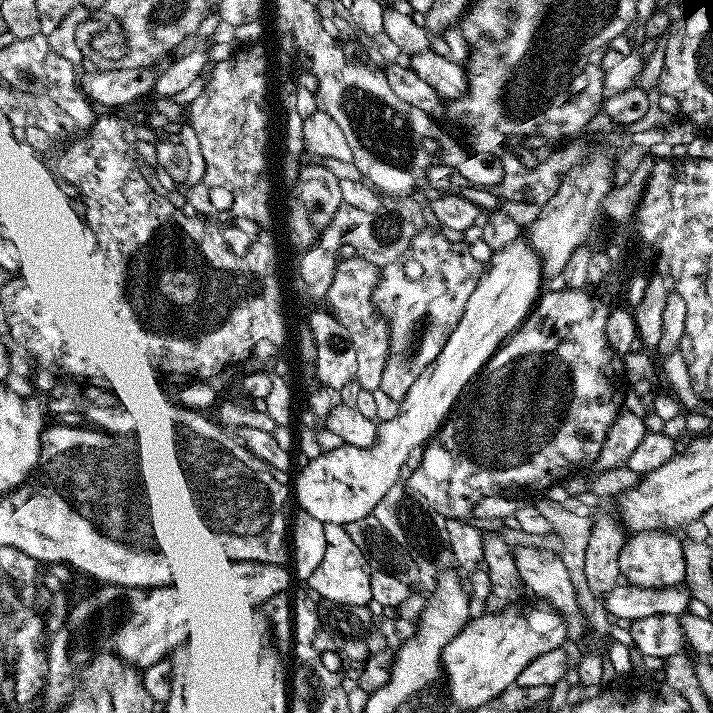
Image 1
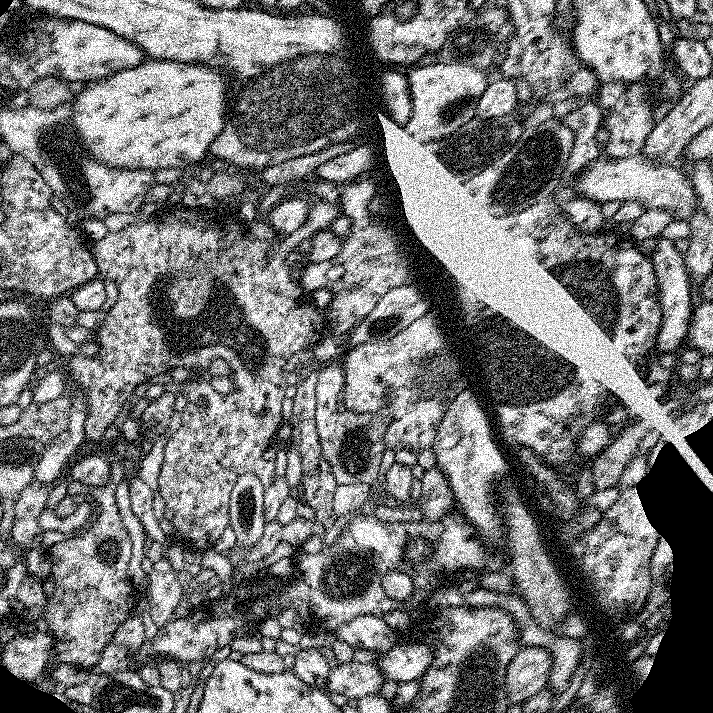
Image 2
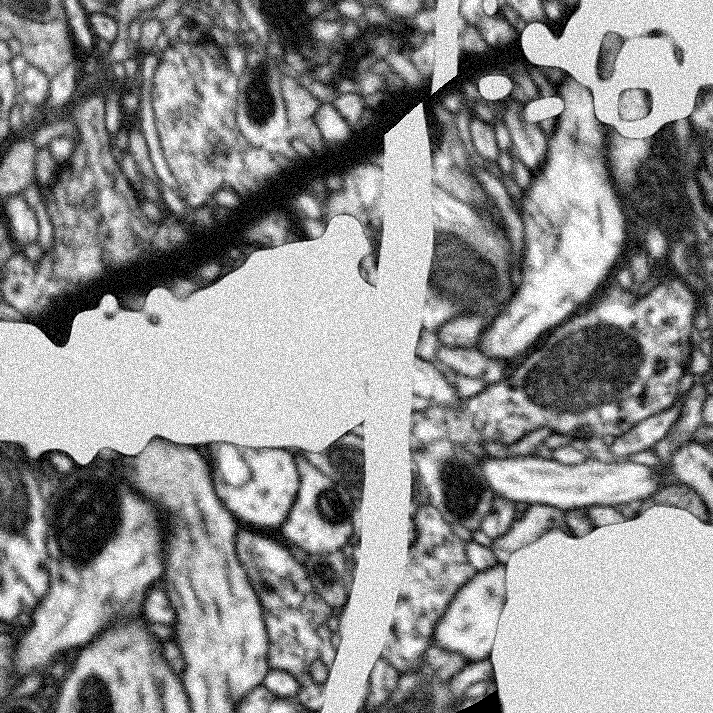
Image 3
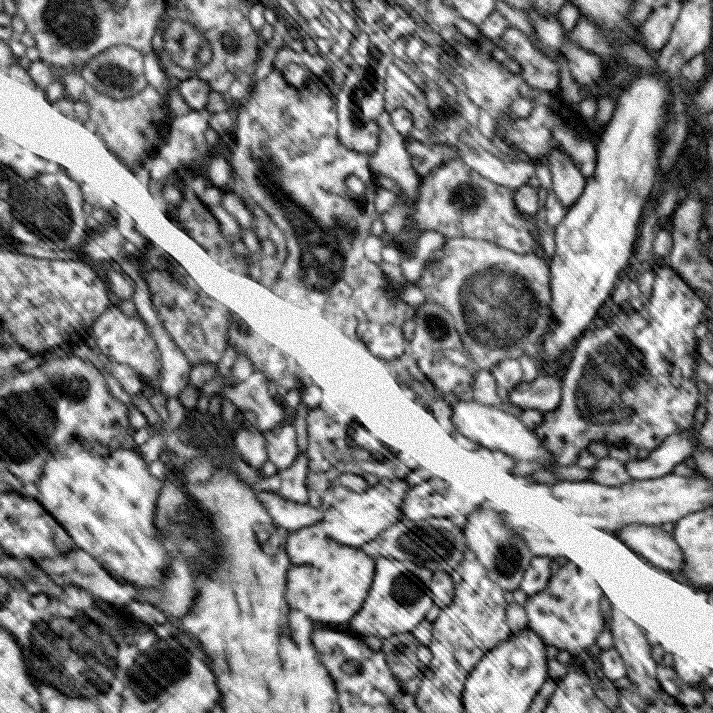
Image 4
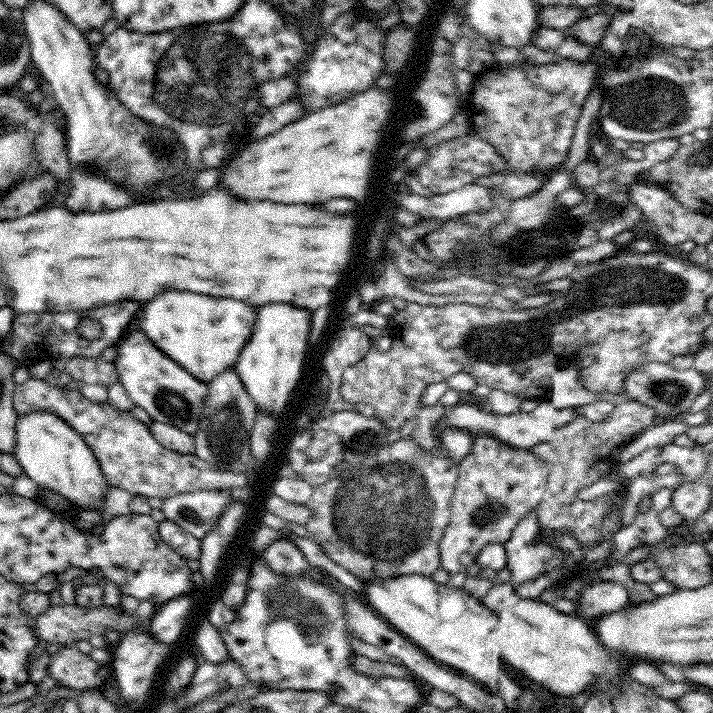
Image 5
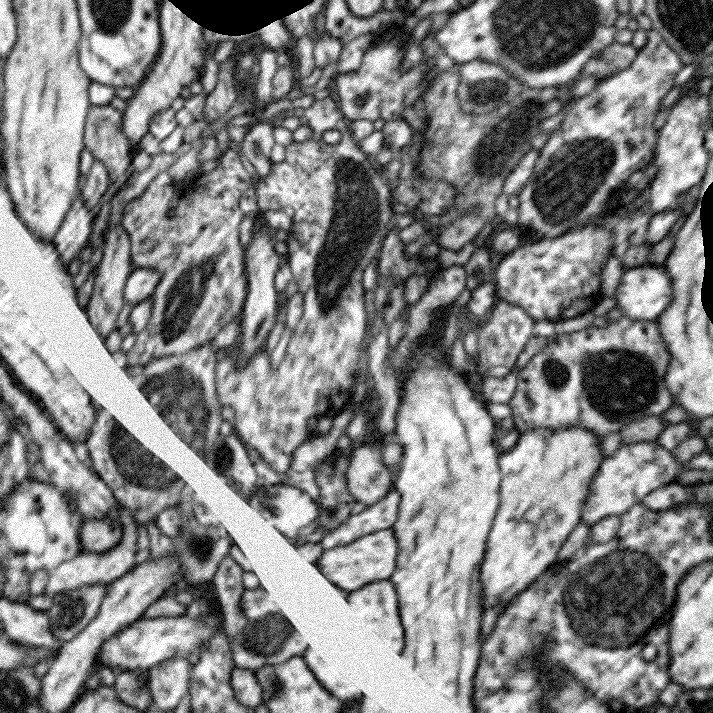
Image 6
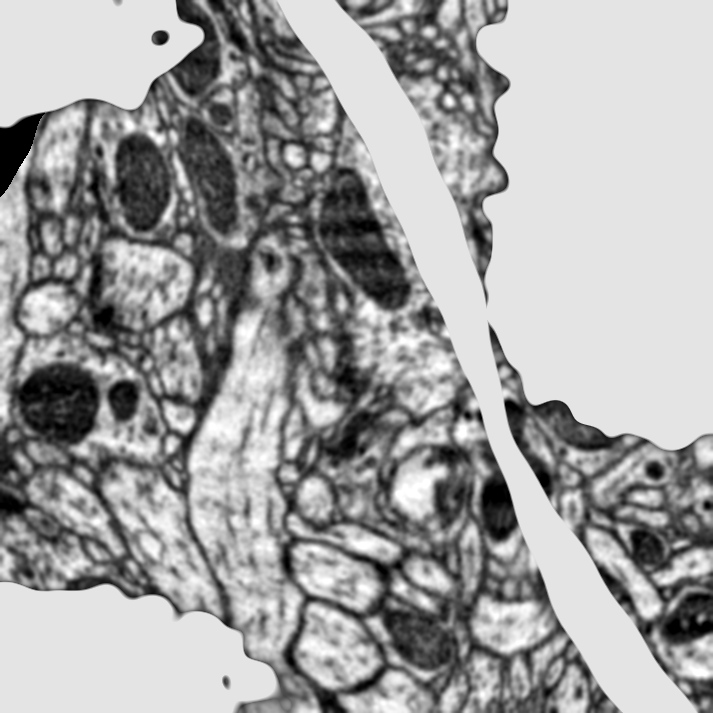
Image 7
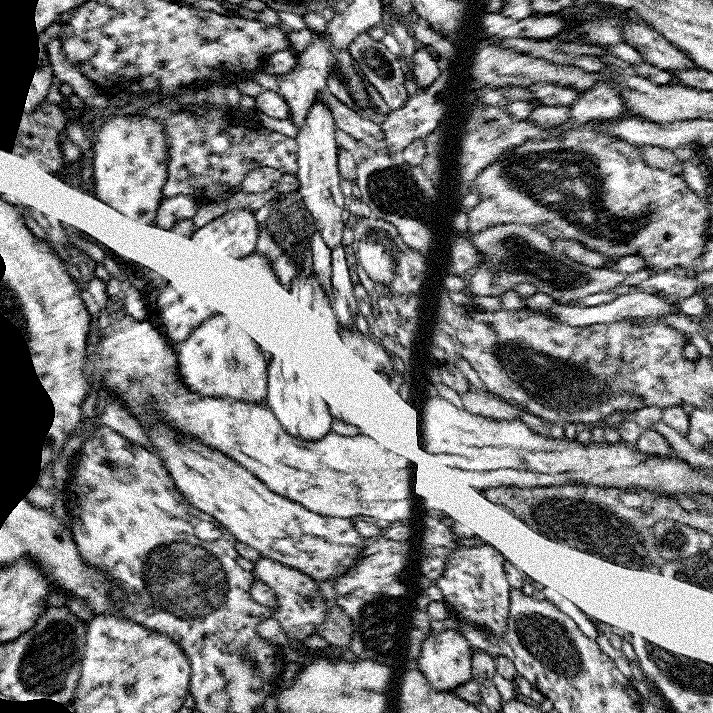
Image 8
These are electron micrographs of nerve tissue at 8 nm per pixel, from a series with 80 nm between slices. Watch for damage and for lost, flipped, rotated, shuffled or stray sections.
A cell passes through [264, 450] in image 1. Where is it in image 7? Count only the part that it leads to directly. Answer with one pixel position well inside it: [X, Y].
[351, 537]

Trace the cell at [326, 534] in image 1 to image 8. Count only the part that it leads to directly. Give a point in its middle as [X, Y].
[220, 241]

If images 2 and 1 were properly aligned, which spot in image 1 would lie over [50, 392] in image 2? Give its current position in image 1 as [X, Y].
[48, 140]

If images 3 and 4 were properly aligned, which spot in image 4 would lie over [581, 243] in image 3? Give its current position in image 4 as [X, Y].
[595, 258]

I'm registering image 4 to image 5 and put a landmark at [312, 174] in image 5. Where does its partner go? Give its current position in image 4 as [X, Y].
[148, 547]

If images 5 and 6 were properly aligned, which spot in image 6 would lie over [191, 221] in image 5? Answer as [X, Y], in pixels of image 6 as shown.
[463, 616]

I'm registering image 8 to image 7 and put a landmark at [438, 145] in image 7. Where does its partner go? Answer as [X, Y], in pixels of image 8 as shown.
[648, 355]

